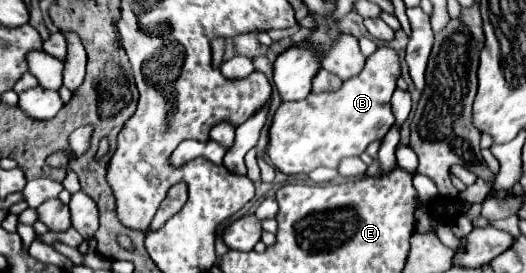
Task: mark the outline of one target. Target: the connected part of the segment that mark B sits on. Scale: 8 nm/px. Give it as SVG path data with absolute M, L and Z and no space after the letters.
M379 46L366 59L363 72L345 80L339 90L311 92L301 102L281 104L269 128L267 158L283 174L309 174L319 166L337 168L343 158L361 156L371 142L381 140L395 124L391 96L399 76L399 54L389 46Z

